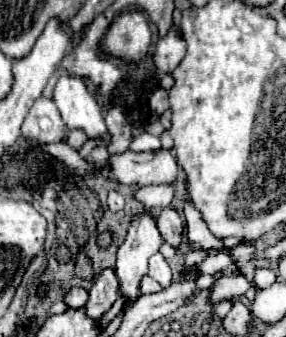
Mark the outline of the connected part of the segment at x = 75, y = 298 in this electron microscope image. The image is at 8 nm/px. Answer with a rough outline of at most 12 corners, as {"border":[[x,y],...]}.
{"border":[[72,287],[64,301],[72,309],[84,307],[88,289]]}

